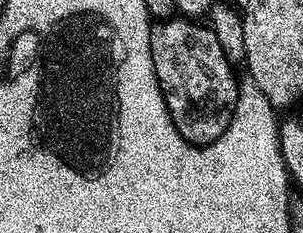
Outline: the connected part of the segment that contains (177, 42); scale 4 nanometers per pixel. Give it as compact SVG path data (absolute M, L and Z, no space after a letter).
M170 17L154 22L149 28L151 61L155 65L155 77L171 113L171 121L177 132L194 145L214 143L227 129L239 101L239 80L233 76L234 64L230 63L227 53L223 53L223 45L219 45L219 37L215 37L212 26L202 23L189 17Z

